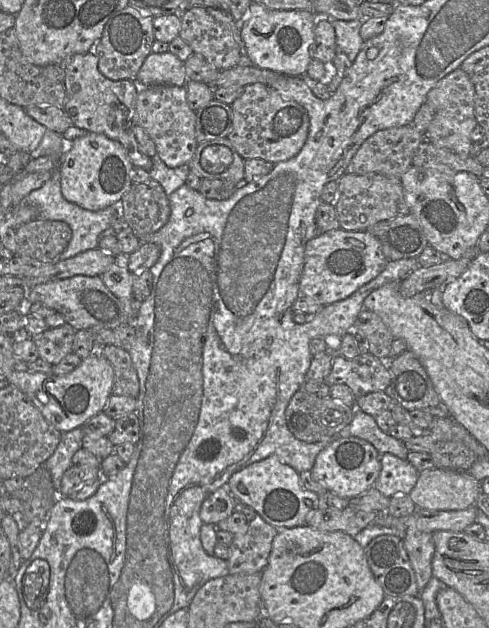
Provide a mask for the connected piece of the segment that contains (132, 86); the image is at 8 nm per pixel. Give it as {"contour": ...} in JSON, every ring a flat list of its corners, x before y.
{"contour":[[94,50,85,54,73,54,61,63,65,70,66,102,64,109,73,125,88,132,104,134,123,146,134,166,150,171,152,159,140,149,135,137,136,99,141,89,137,81,111,80,98,68,99,58]]}

